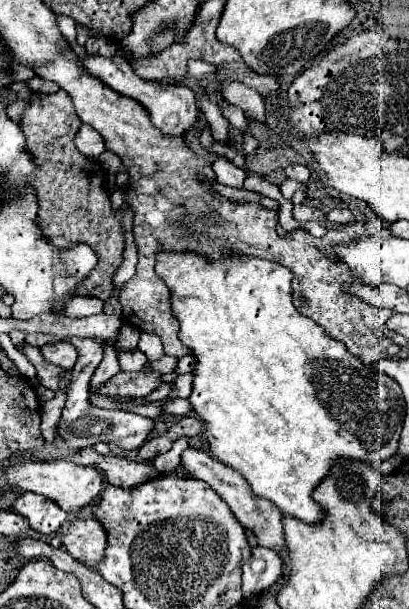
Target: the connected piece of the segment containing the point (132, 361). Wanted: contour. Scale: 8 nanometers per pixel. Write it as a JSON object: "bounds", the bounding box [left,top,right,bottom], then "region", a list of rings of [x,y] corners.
{"bounds":[118,349,148,371],"region":[[[134,349],[134,353],[130,353],[130,351],[120,353],[118,359],[120,359],[120,369],[122,371],[140,371],[148,361],[146,355],[142,351],[138,351],[138,349]]]}

